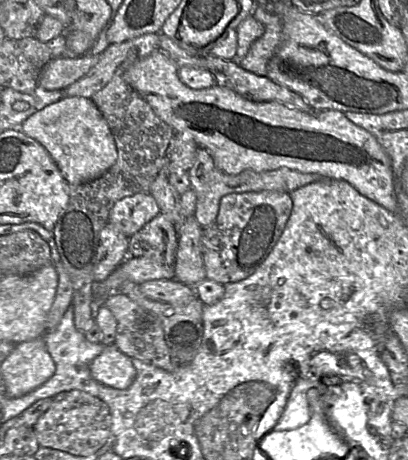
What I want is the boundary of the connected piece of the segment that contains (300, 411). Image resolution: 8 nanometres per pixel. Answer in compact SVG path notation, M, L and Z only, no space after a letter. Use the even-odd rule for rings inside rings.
M298 379L293 386L285 409L275 429L278 431L293 430L305 425L311 418L311 409L307 400L307 391L318 388L317 382Z

